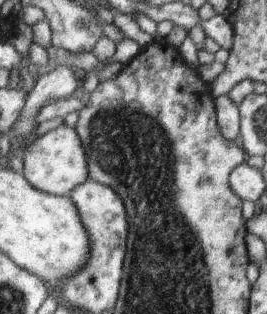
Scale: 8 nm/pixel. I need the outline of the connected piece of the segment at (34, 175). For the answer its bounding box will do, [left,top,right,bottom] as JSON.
[22,124,88,197]

